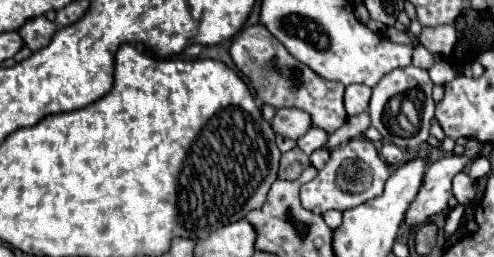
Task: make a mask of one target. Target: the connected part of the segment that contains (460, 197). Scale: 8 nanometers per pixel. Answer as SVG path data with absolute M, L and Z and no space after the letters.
M458 173L452 181L452 192L458 203L467 206L476 196L476 184L467 173Z

